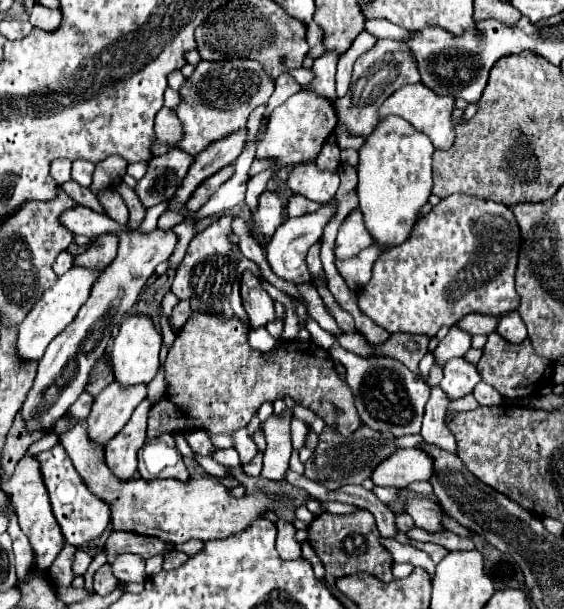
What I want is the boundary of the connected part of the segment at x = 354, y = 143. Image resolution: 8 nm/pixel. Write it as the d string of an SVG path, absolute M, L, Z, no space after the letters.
M342 127L340 129L336 129L334 131L334 135L336 135L336 139L338 139L338 145L342 147L342 149L360 149L364 143L366 143L366 139L364 137L350 137L346 131L342 131Z

